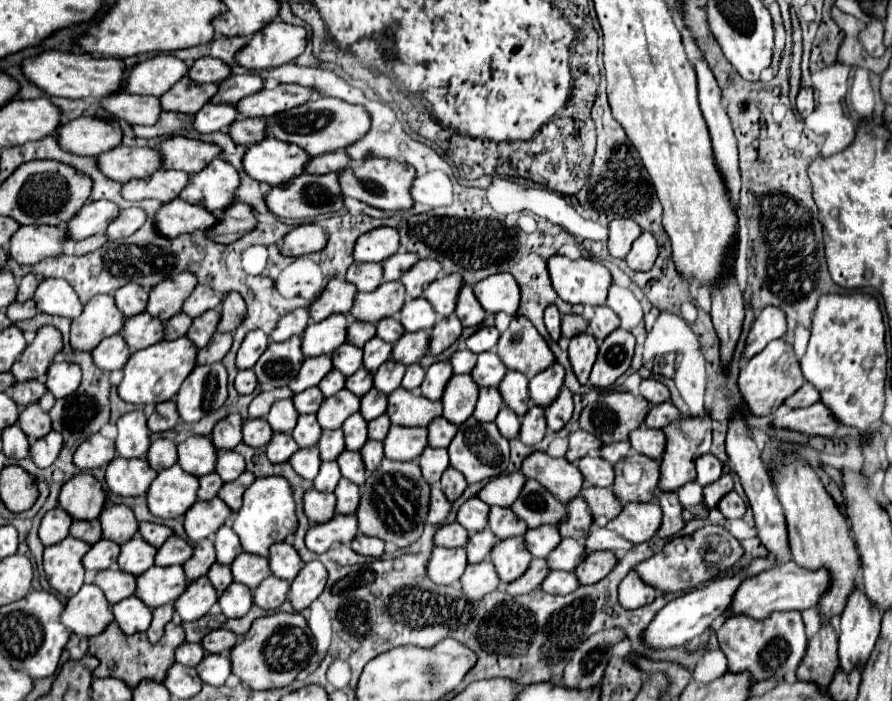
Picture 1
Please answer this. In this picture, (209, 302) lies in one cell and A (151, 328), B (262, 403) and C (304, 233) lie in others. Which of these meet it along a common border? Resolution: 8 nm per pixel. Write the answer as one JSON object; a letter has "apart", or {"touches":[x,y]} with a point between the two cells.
{"A":"apart","B":"apart","C":"apart"}

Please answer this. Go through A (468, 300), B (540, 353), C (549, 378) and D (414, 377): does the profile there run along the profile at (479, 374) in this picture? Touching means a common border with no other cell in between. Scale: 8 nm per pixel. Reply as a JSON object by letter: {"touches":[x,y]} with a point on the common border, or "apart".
{"A":"apart","B":{"touches":[500,360]},"C":"apart","D":"apart"}

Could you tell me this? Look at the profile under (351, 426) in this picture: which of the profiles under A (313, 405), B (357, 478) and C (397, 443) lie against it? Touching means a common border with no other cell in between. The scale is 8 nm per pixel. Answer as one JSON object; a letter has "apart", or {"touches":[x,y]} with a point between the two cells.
{"A":"apart","B":{"touches":[352,450]},"C":"apart"}

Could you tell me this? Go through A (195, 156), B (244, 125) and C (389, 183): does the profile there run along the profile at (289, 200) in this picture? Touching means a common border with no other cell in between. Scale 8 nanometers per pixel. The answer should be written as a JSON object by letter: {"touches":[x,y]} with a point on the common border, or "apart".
{"A":"apart","B":"apart","C":{"touches":[339,185]}}

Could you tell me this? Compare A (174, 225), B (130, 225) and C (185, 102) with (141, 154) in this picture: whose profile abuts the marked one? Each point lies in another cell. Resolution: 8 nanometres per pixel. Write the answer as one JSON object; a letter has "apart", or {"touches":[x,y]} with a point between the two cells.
{"A":"apart","B":"apart","C":"apart"}

